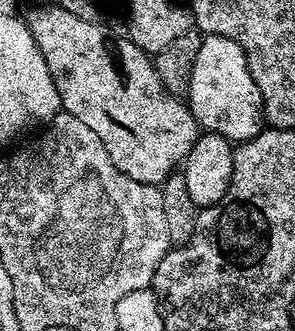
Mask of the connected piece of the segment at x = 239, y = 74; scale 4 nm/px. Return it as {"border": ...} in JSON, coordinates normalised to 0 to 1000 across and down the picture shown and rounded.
{"border":[[[702,106],[681,121],[671,178],[658,178],[658,227],[644,227],[631,314],[681,393],[759,411],[783,432],[841,426],[881,402],[888,320],[875,251],[861,251],[834,166],[793,118]]]}

